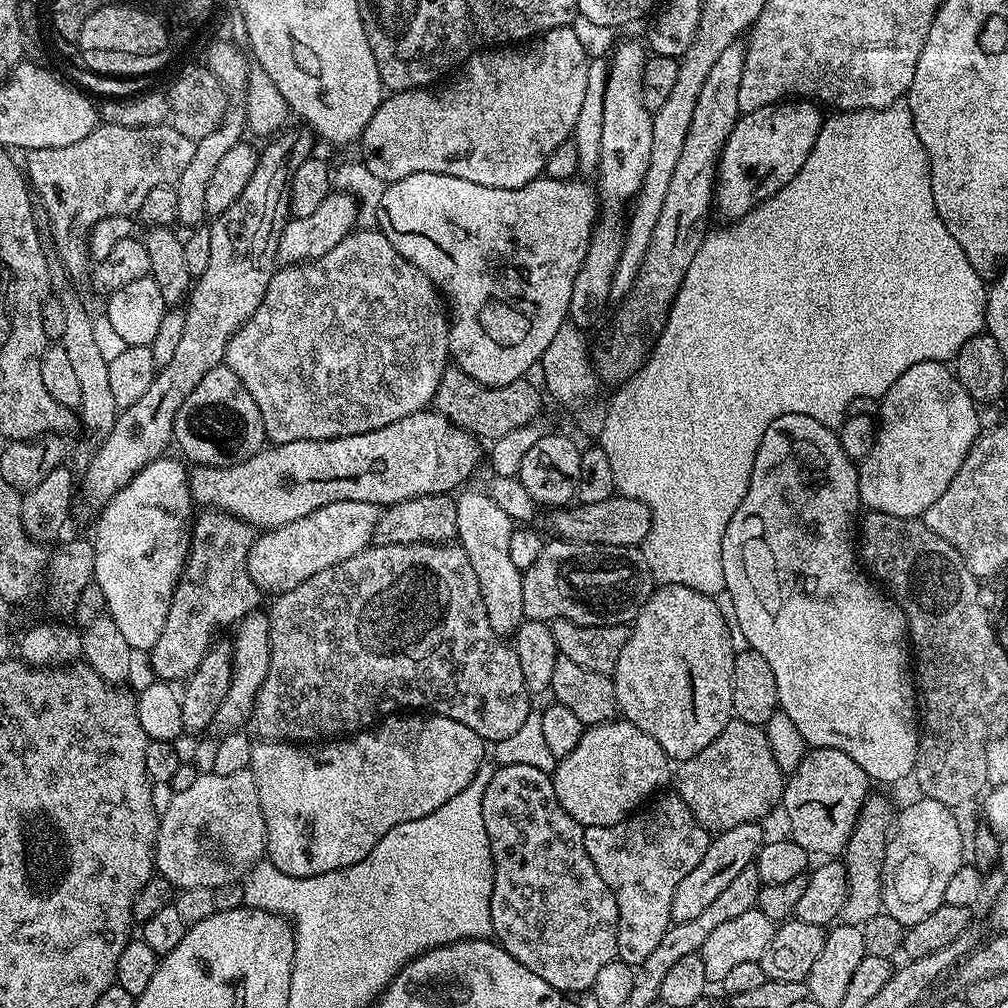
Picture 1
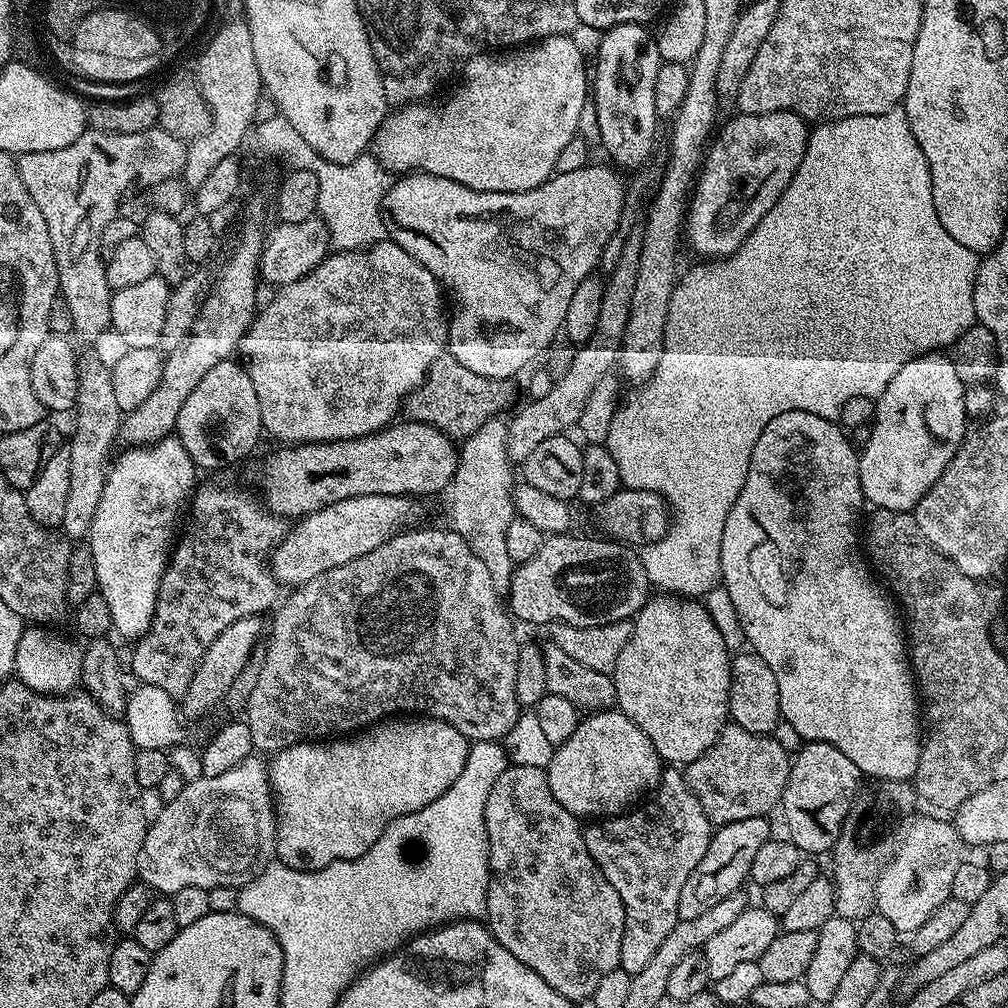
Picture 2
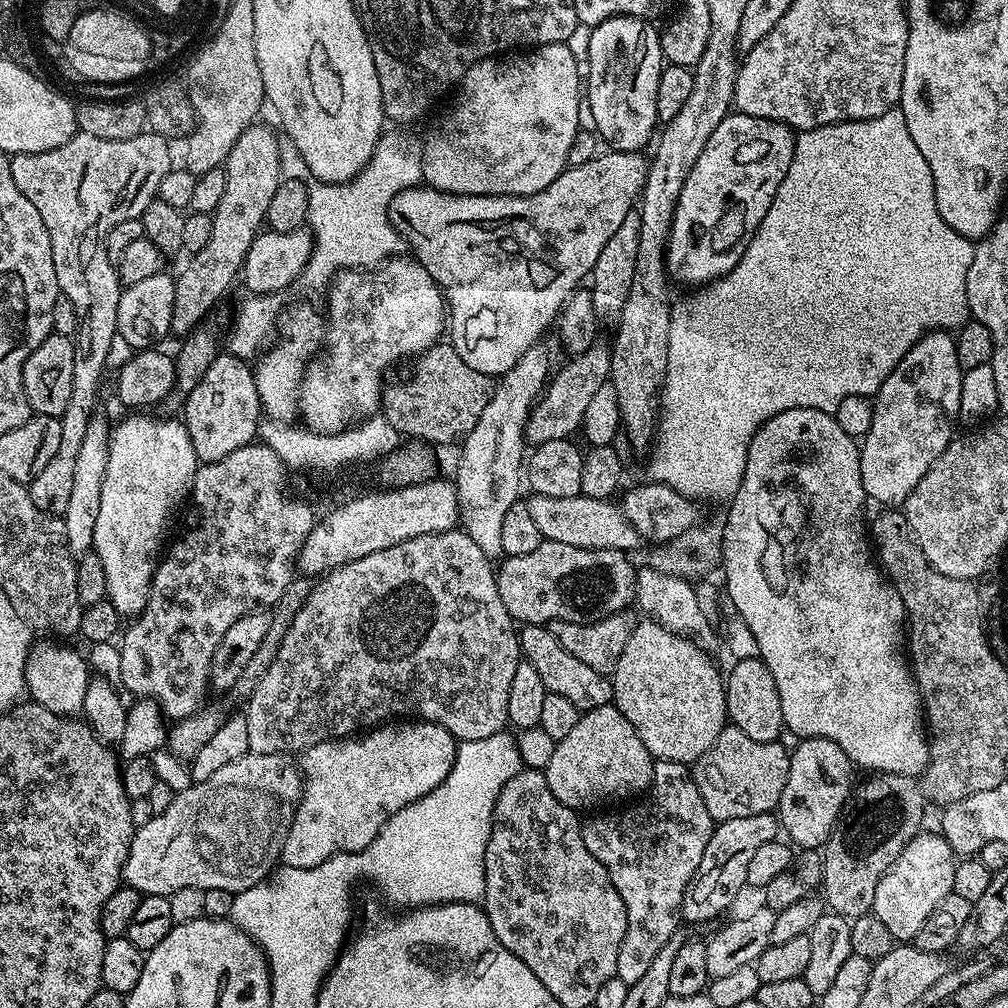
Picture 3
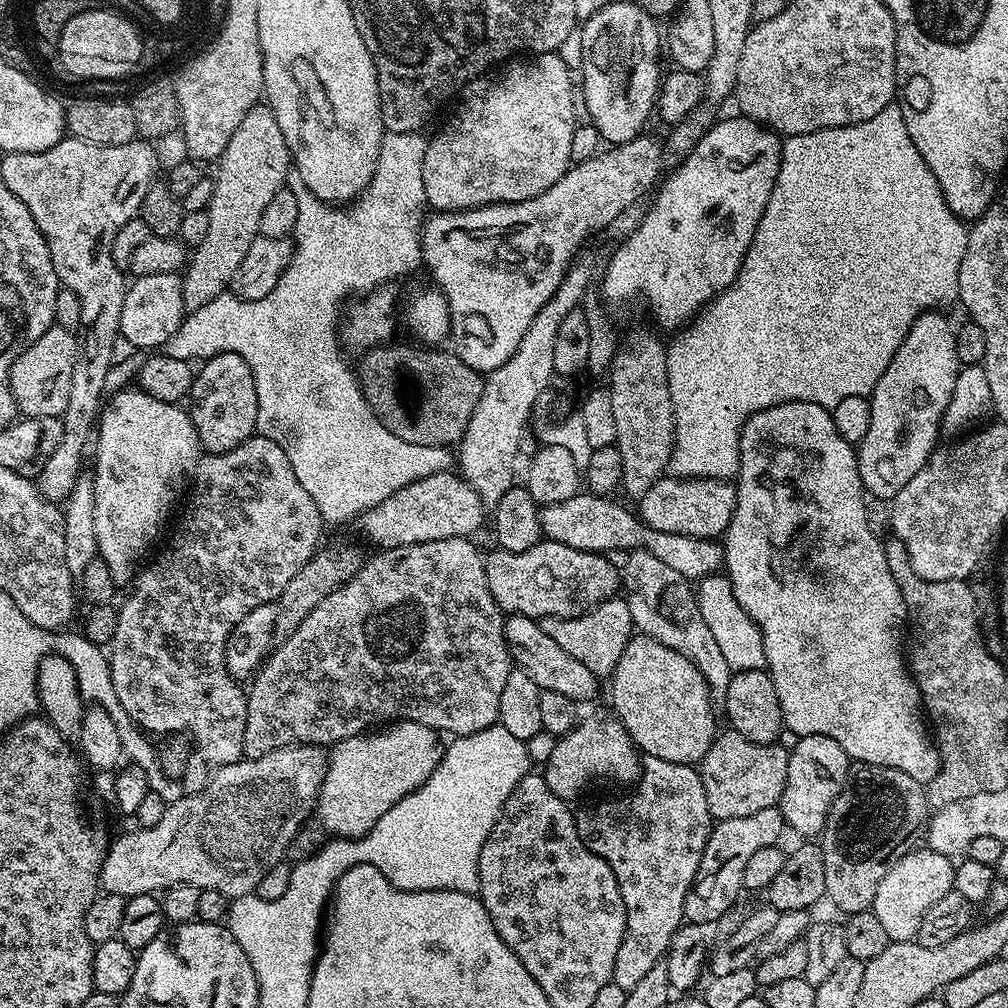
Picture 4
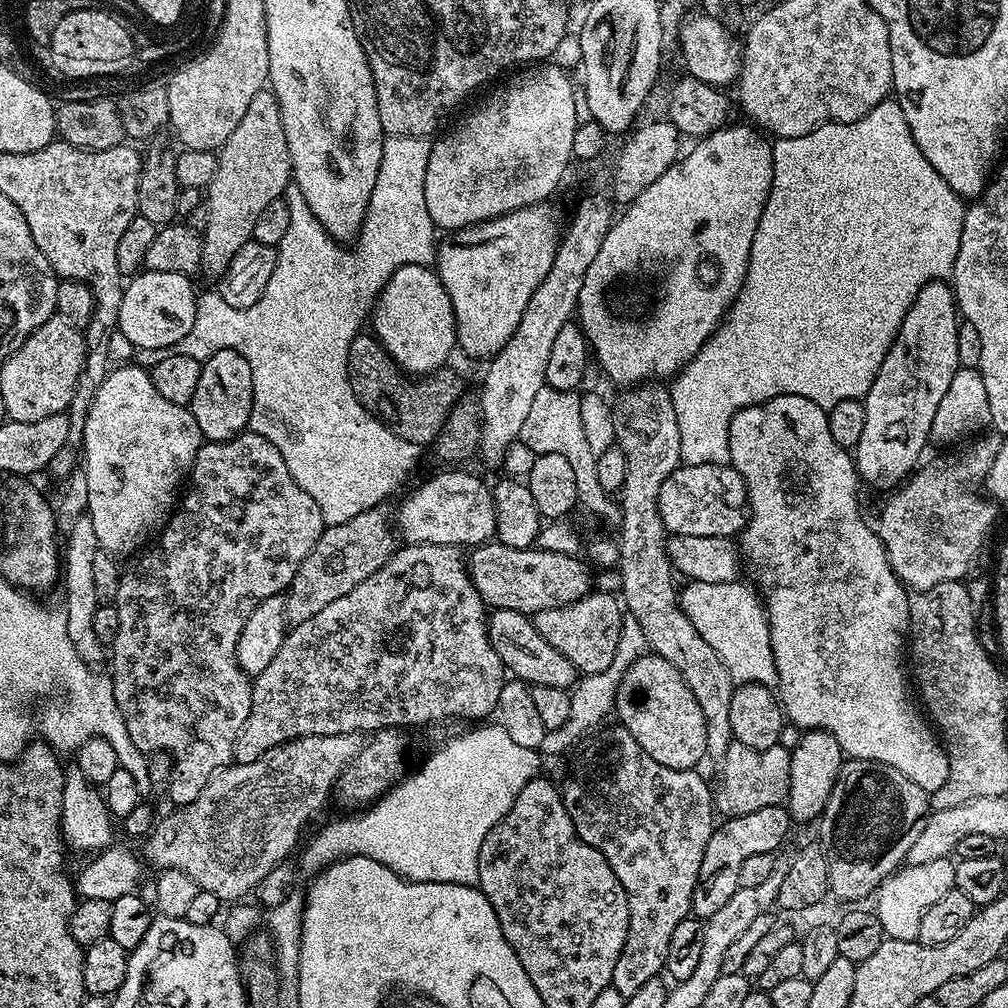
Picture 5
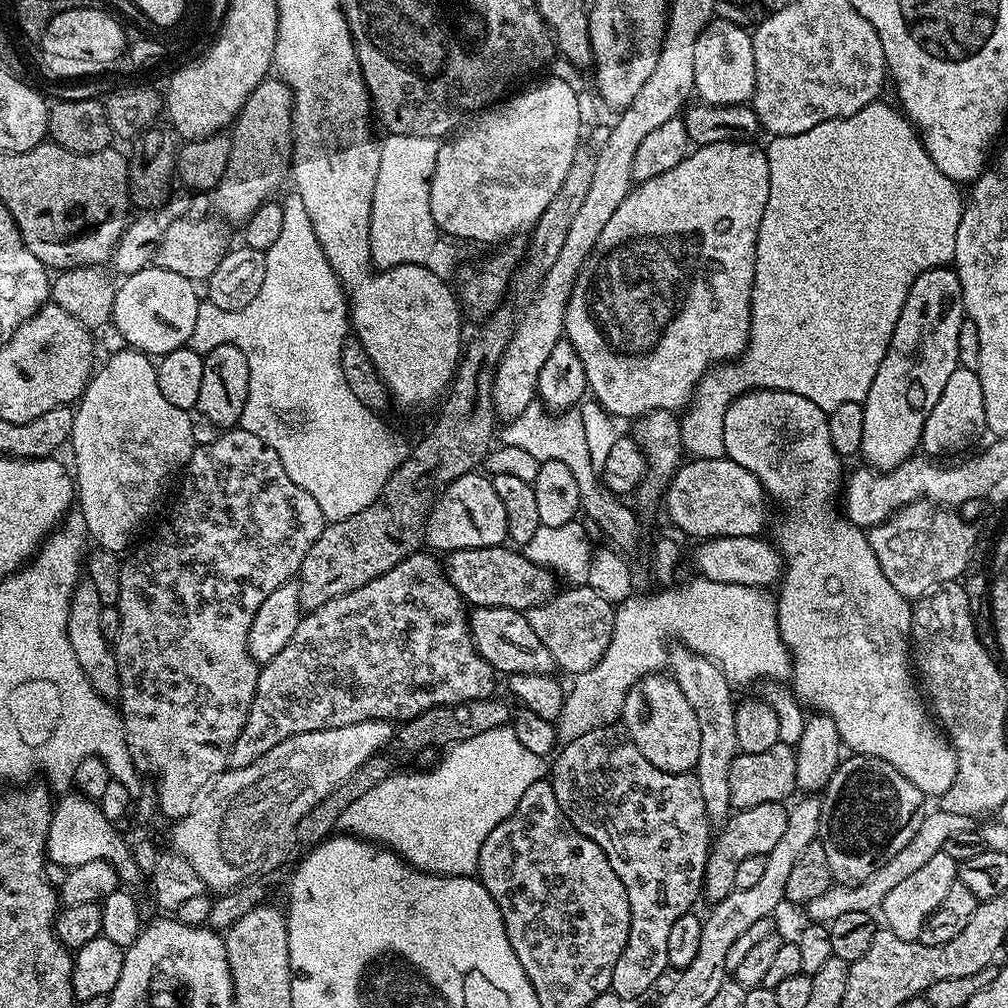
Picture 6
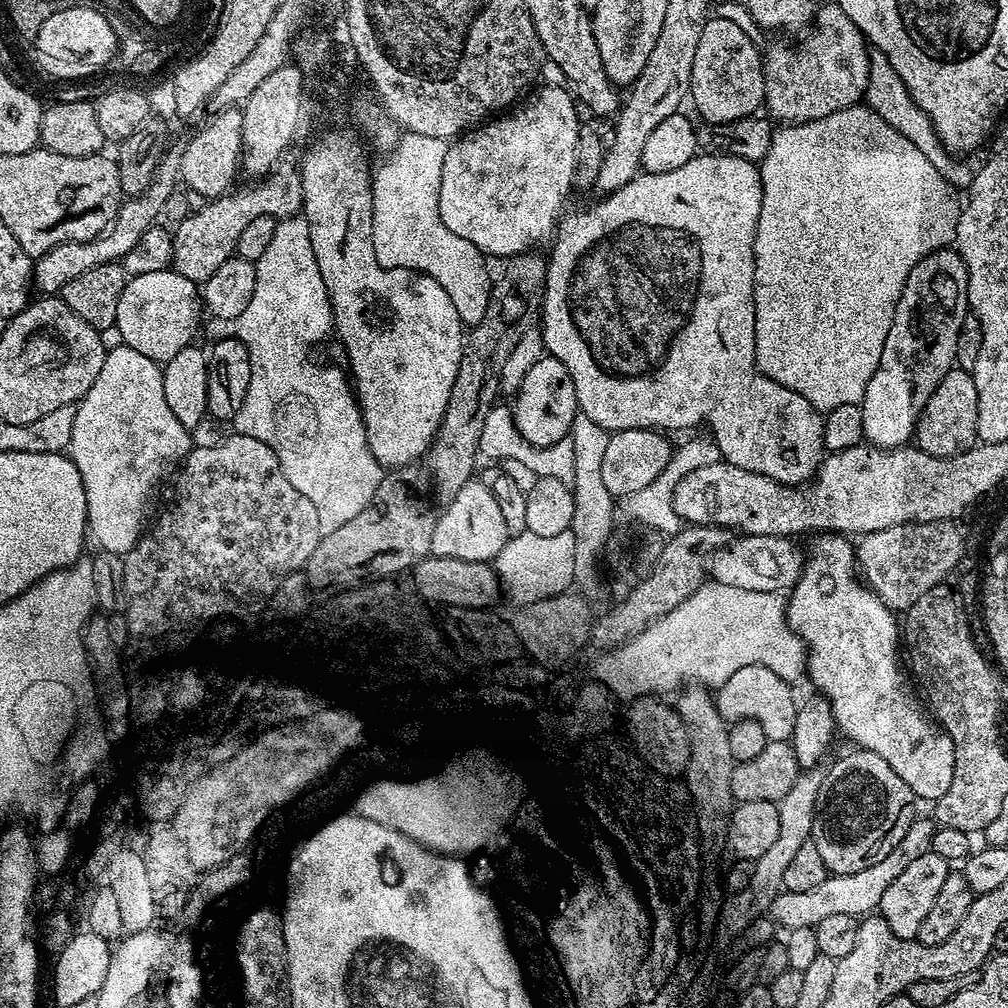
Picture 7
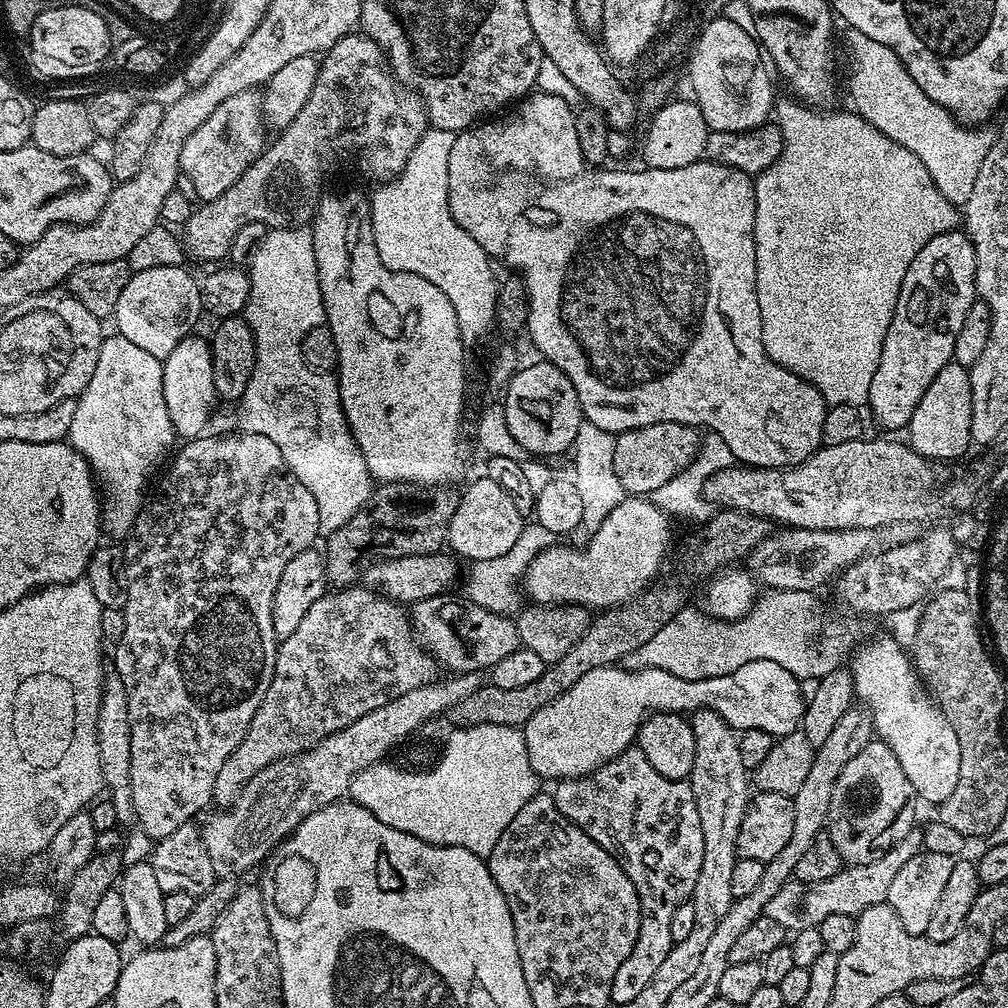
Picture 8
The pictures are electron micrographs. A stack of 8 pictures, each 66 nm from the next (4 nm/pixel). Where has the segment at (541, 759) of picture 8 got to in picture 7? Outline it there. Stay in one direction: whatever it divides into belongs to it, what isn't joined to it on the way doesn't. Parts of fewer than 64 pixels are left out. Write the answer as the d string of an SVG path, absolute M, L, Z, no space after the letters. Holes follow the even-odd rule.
M746 666L715 689L714 699L724 720L758 720L770 738L788 738L794 727L794 705L797 703L792 688L789 681L766 666Z

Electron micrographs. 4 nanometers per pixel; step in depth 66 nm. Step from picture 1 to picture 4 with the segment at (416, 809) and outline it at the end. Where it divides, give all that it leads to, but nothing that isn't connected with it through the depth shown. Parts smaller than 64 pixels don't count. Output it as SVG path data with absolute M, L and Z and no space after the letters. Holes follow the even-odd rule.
M398 720L361 735L351 736L335 745L328 757L326 778L320 787L320 797L316 800L314 813L314 820L320 823L321 830L328 832L324 834L345 840L366 835L374 826L374 822L378 822L378 818L382 818L382 814L390 810L390 806L402 802L402 798L418 791L430 778L430 774L434 774L444 756L440 740L441 733L430 726L422 726L422 722Z

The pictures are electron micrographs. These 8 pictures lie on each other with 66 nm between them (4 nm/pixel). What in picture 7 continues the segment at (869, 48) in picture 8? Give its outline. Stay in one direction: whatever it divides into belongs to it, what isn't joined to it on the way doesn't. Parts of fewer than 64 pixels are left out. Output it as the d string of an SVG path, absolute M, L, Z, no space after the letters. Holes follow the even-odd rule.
M873 51L870 59L872 65L866 93L867 107L875 110L882 118L886 118L886 122L890 122L890 126L894 126L894 130L898 130L900 134L906 134L906 138L910 138L910 142L914 142L914 146L918 146L918 150L922 150L922 154L926 154L926 158L930 158L930 162L934 162L936 169L947 178L949 184L960 190L967 189L972 182L973 169L971 167L968 169L960 161L963 159L957 158L945 148L944 143L938 138L930 118L922 110L922 106L918 106L918 102L910 96L910 90L906 90L902 78L898 78L894 66L890 66L888 59L878 51Z

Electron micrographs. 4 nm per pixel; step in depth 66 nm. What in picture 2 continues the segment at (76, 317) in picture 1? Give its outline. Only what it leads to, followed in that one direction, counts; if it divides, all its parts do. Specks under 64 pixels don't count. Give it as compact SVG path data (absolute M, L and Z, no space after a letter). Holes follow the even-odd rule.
M92 358L88 365L85 363L80 369L75 416L76 429L72 432L72 441L66 444L70 458L70 491L66 498L66 518L62 532L69 541L80 542L87 537L94 522L94 514L98 514L98 502L102 502L102 490L108 477L110 457L113 455L112 447L117 447L122 419L114 395L112 370L98 358Z

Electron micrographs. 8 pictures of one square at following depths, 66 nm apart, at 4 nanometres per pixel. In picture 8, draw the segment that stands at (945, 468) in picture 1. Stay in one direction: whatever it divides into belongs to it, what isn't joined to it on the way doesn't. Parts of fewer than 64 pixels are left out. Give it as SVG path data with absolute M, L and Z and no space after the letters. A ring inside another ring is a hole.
M953 230L938 234L918 250L906 278L902 278L902 290L898 294L898 306L894 306L894 318L890 330L886 330L886 342L882 342L882 358L878 358L878 370L874 370L874 382L870 382L867 407L872 408L872 416L884 428L907 429L915 407L934 380L935 375L953 361L954 338L962 327L962 318L975 300L976 259L974 246L963 231Z

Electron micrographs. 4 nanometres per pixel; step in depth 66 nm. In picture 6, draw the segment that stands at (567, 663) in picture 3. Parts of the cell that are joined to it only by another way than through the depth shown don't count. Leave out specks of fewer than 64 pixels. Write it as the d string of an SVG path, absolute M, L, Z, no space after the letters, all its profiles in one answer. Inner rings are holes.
M478 608L471 609L468 618L468 628L472 631L472 641L490 662L497 674L534 674L551 676L557 671L554 657L550 650L542 646L538 634L530 627L527 615L513 608Z

